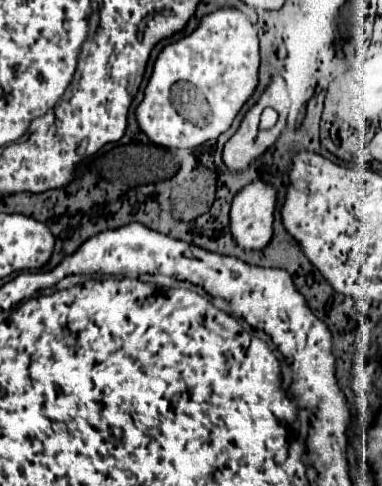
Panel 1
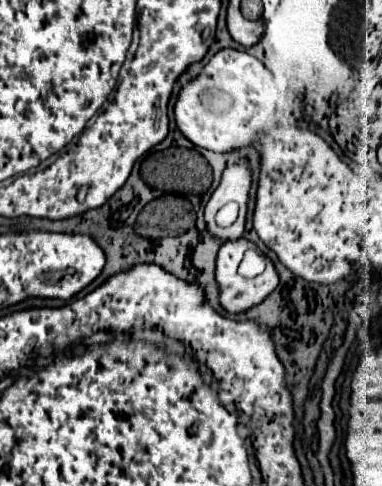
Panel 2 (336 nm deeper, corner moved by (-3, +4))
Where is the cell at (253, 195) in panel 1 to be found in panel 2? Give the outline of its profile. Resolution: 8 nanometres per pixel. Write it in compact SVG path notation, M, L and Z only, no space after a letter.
M238 239L238 241L228 241L220 247L218 251L218 259L216 259L216 283L218 283L218 289L220 289L220 305L228 311L228 313L234 313L234 315L240 315L240 313L246 313L248 309L256 307L258 303L262 303L278 285L278 273L274 269L272 263L268 263L268 267L264 269L264 273L256 279L244 279L236 273L240 261L242 261L242 255L246 249L250 249L252 245L246 241L246 239Z

